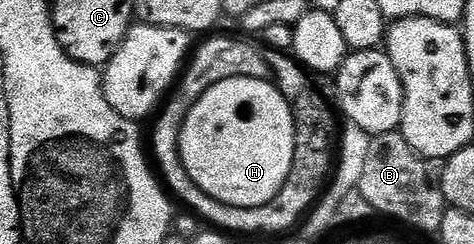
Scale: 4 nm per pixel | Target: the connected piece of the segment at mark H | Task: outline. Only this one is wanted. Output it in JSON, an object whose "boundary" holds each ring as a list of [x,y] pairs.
{"boundary":[[[232,78],[207,88],[191,108],[181,133],[181,159],[202,194],[209,195],[217,204],[255,208],[265,206],[283,188],[293,167],[296,143],[293,109],[276,85],[269,80]]]}

